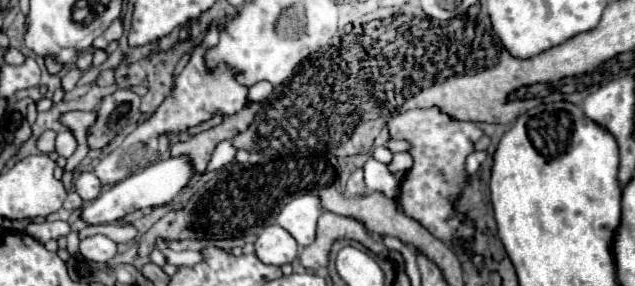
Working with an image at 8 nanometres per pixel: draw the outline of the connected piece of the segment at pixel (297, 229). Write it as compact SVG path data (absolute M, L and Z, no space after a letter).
M302 195L292 199L290 203L286 203L276 221L280 227L284 227L300 247L306 247L314 241L314 233L316 233L316 221L318 215L322 213L320 201L314 195Z

